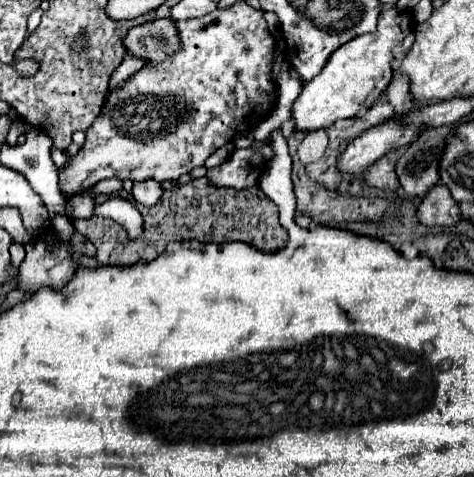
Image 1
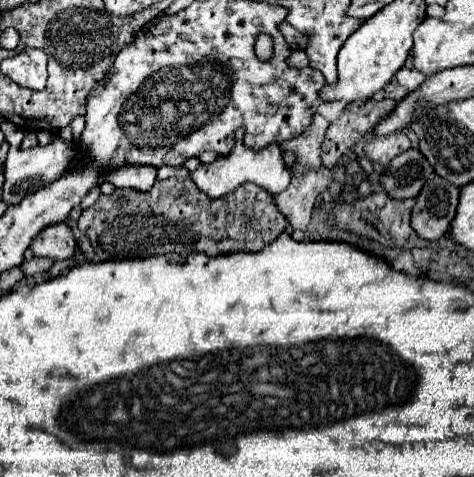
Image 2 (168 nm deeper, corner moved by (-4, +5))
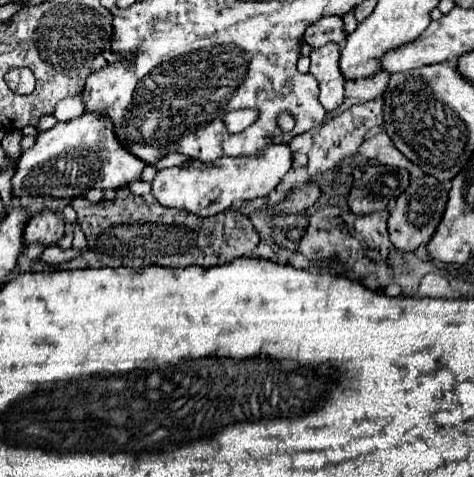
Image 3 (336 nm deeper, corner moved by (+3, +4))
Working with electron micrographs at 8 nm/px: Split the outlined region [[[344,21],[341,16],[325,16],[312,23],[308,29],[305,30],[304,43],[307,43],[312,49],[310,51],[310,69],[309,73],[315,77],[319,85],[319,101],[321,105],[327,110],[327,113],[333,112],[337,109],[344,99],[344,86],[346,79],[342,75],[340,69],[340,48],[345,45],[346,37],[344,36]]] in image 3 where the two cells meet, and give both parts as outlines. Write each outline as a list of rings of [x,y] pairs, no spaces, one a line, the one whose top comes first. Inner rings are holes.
[[[341,16],[322,17],[305,30],[304,43],[307,43],[312,50],[320,49],[327,43],[333,43],[342,48],[346,40],[343,23]]]
[[[327,43],[320,49],[311,50],[309,73],[319,85],[319,101],[327,113],[337,109],[344,99],[346,79],[340,69],[340,47]]]

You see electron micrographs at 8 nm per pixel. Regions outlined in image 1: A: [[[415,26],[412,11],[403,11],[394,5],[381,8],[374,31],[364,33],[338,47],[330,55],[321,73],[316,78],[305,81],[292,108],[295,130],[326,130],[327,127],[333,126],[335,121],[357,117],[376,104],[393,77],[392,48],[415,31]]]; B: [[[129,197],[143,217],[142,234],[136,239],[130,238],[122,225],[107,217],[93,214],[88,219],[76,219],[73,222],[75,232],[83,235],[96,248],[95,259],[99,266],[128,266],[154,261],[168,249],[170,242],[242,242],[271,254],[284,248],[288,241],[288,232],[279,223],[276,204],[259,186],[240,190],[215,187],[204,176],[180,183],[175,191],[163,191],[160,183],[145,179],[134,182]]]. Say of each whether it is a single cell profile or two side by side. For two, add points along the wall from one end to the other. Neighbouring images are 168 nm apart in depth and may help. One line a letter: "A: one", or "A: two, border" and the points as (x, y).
A: one
B: two, border (163, 191), (159, 199), (153, 204), (148, 206), (136, 205)

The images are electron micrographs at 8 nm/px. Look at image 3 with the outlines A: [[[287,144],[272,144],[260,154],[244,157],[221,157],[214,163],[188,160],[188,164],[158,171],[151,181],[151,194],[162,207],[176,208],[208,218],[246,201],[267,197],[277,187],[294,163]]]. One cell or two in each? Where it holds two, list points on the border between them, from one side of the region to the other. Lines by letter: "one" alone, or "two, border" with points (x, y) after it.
A: one

